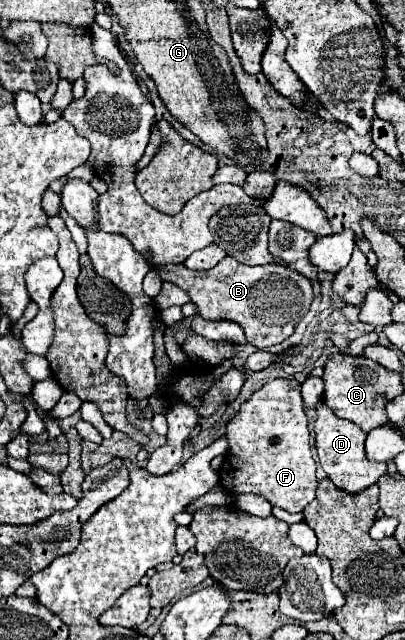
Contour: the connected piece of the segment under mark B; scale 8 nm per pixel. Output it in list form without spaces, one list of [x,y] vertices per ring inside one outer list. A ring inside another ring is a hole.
[[[224,257],[208,271],[190,271],[184,265],[166,265],[158,267],[158,273],[164,281],[184,289],[206,321],[226,319],[238,323],[244,329],[248,343],[256,349],[266,349],[288,339],[294,333],[296,323],[308,313],[314,299],[312,283],[304,275],[280,263],[248,267],[232,257]]]

